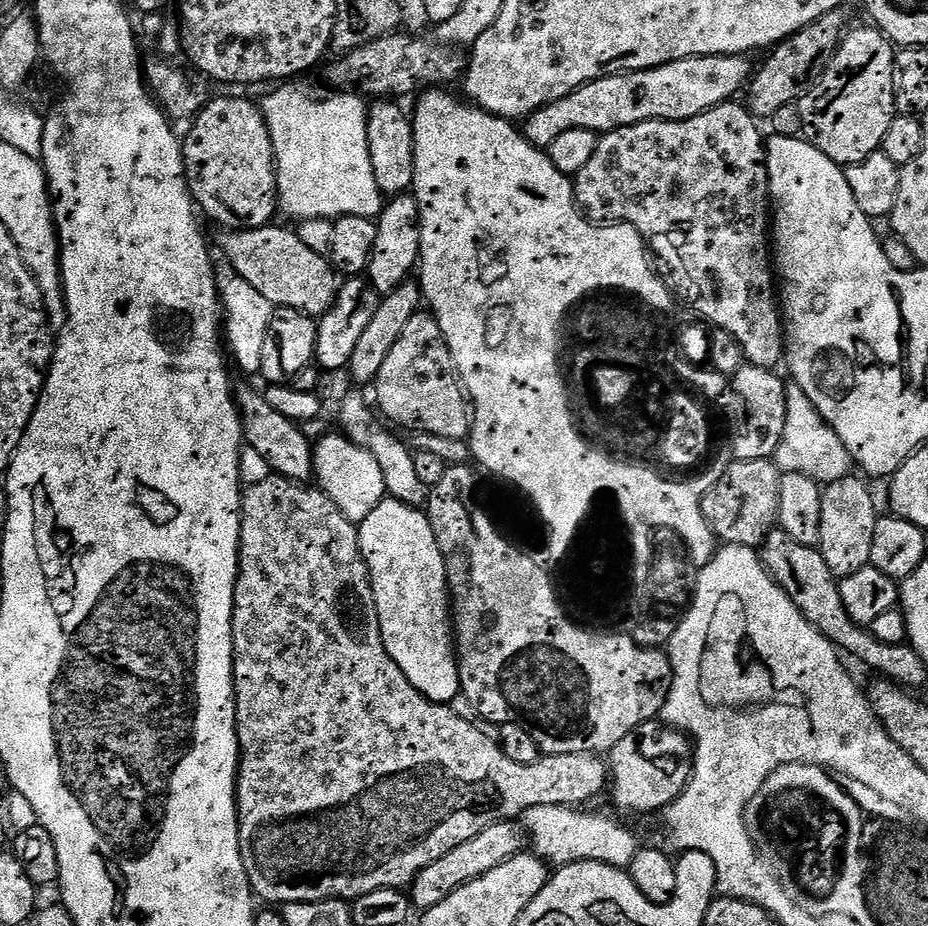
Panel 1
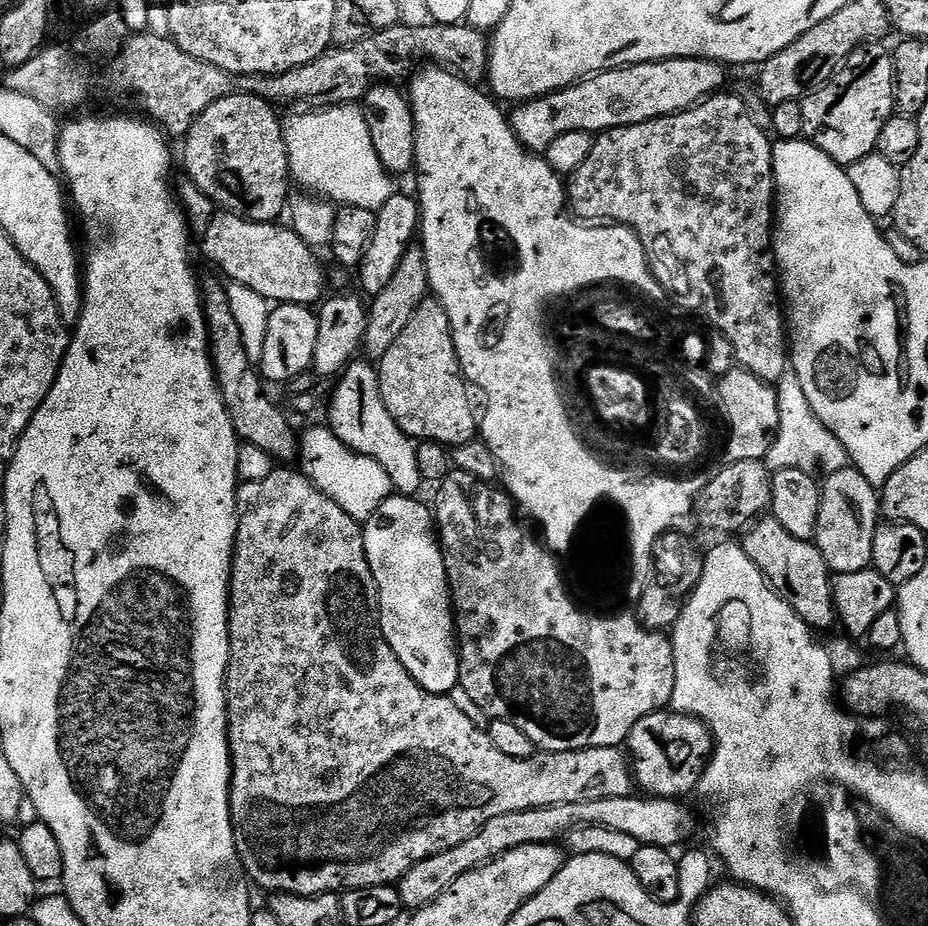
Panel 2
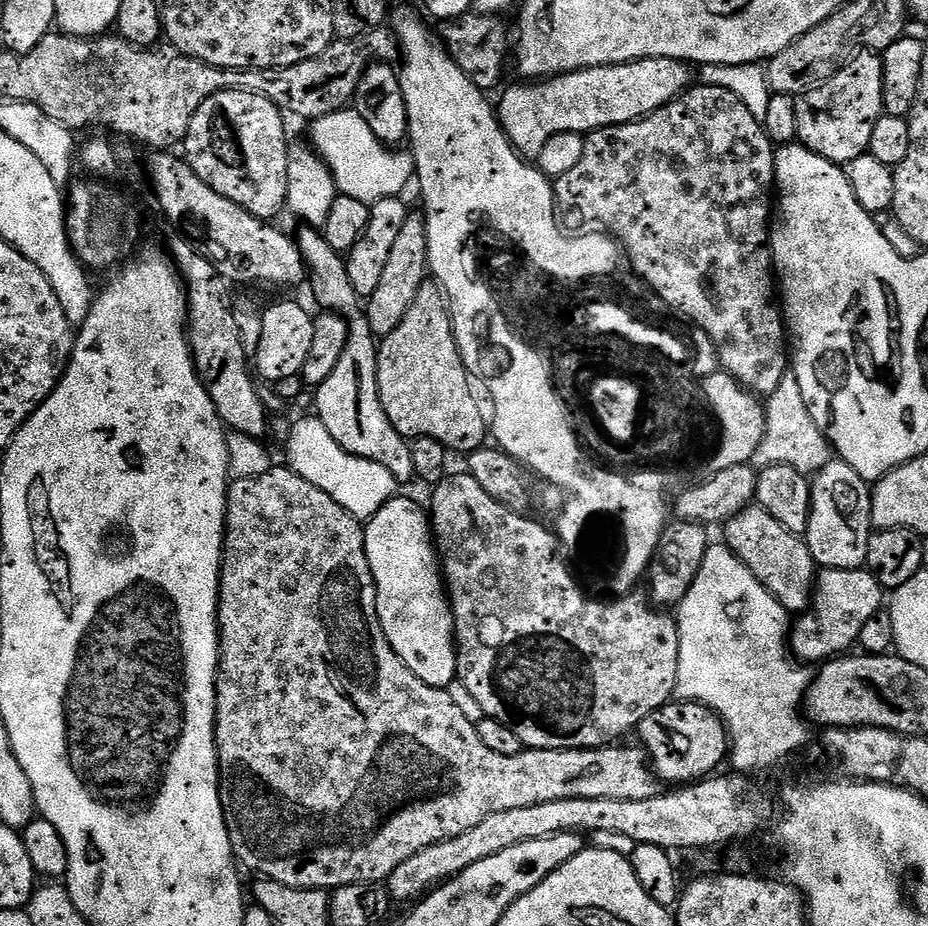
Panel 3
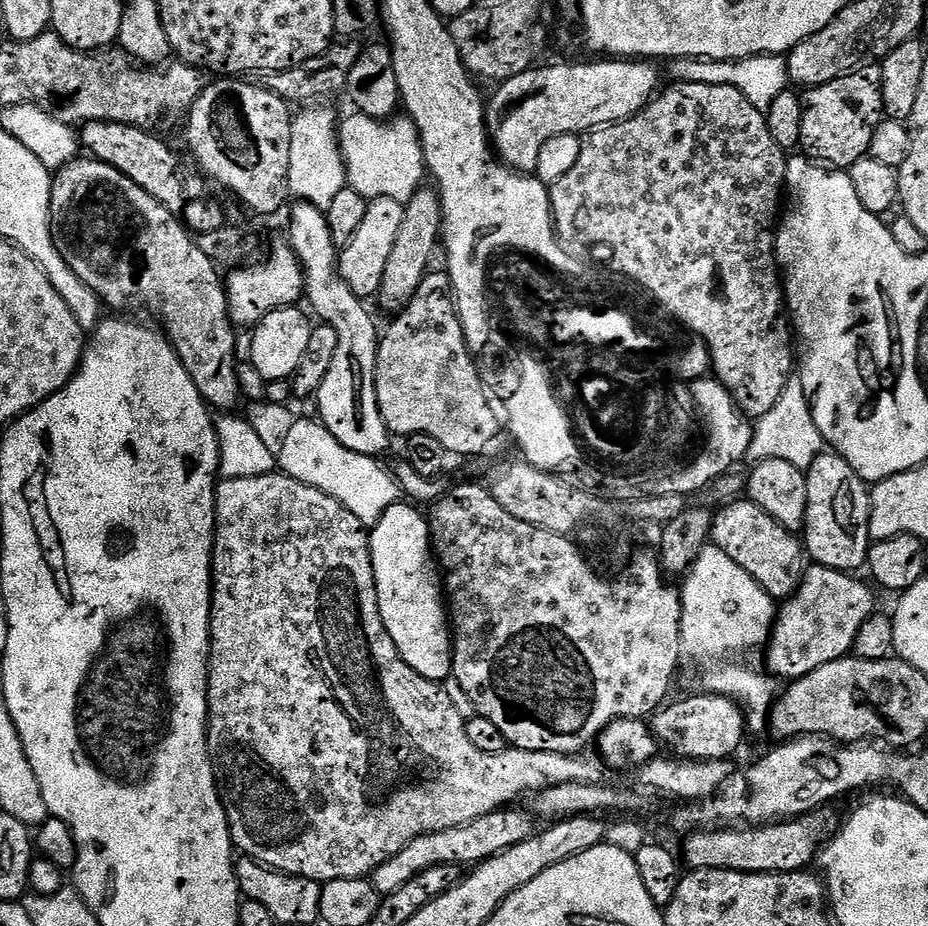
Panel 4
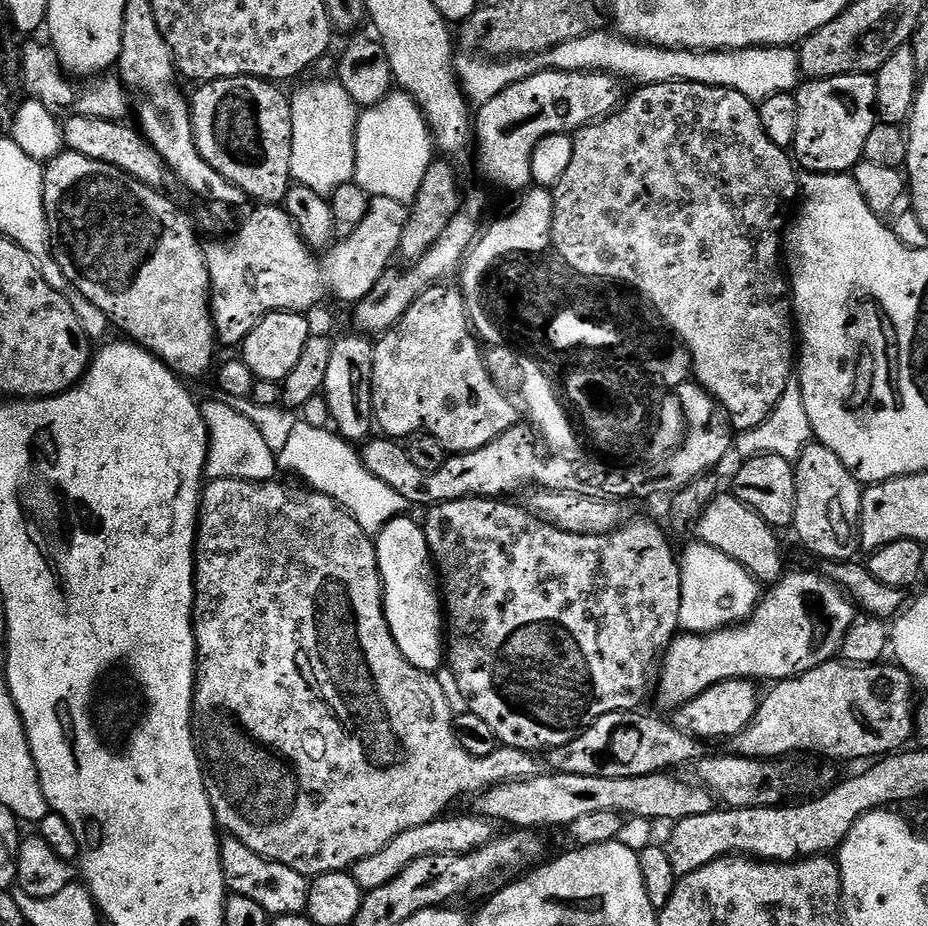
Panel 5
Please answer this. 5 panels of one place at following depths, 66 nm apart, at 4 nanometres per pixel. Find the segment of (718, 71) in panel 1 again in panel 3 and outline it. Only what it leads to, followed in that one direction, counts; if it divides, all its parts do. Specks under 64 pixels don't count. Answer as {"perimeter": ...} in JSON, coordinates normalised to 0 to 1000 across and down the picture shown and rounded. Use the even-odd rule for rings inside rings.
{"perimeter":[[[700,63],[611,78],[609,82],[596,82],[581,89],[559,89],[553,95],[544,94],[539,112],[537,108],[539,135],[552,159],[573,175],[584,166],[584,158],[588,158],[597,145],[633,145],[645,138],[691,130],[741,98],[747,90],[746,82],[748,86],[747,75],[738,66]]]}

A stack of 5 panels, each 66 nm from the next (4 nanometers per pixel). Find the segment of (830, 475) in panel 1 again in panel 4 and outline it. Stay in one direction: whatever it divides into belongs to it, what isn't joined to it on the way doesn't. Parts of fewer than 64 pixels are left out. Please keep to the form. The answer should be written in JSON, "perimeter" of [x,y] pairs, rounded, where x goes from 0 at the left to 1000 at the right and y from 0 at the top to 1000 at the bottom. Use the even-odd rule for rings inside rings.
{"perimeter":[[[856,404],[847,413],[847,421],[843,421],[838,434],[834,434],[831,443],[825,443],[825,447],[814,455],[805,500],[814,503],[830,495],[843,495],[843,499],[851,499],[870,508],[889,484],[886,469],[877,457],[875,440],[869,430],[869,417],[864,417],[861,404]]]}

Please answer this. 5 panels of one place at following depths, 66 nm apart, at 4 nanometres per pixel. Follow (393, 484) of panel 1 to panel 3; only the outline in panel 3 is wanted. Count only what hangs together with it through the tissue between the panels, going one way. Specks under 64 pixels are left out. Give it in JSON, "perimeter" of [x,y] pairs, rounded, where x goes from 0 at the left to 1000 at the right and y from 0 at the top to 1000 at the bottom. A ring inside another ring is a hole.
{"perimeter":[[[328,244],[317,258],[328,280],[331,310],[336,310],[336,320],[351,337],[363,337],[375,352],[373,378],[369,378],[369,387],[364,387],[364,395],[356,403],[356,408],[339,420],[338,445],[356,464],[356,473],[364,477],[377,490],[386,495],[394,495],[399,499],[407,499],[407,503],[416,503],[420,512],[425,512],[428,524],[445,522],[448,509],[442,496],[442,478],[436,471],[416,451],[416,443],[412,443],[412,434],[407,425],[407,364],[399,356],[397,338],[390,332],[390,322],[381,313],[381,305],[377,305],[375,282],[367,273],[351,261],[348,249],[344,246]]]}

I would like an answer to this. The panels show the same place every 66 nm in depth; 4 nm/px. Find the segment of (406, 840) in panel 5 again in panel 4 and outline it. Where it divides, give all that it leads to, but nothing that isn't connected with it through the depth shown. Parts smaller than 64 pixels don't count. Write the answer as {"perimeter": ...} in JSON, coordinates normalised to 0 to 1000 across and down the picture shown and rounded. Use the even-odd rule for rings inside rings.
{"perimeter":[[[560,870],[538,873],[534,877],[519,879],[519,883],[511,883],[511,888],[502,888],[498,892],[485,892],[485,896],[472,896],[468,901],[459,901],[446,905],[440,914],[433,914],[429,922],[416,927],[412,935],[407,935],[399,945],[401,956],[411,969],[419,968],[425,961],[438,957],[442,948],[463,940],[468,935],[512,935],[522,932],[546,916],[558,914],[570,907],[579,897],[580,890],[572,876],[565,877]]]}

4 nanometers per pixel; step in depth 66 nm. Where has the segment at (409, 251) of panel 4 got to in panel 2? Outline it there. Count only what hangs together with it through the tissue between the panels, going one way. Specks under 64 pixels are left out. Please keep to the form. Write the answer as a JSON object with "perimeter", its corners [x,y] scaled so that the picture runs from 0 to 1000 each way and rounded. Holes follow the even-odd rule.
{"perimeter":[[[442,267],[438,270],[433,283],[429,283],[429,292],[425,292],[425,300],[420,300],[416,313],[400,321],[397,333],[397,351],[390,373],[391,383],[398,390],[408,391],[416,382],[416,378],[420,378],[420,374],[425,374],[429,361],[433,361],[433,356],[438,356],[442,343],[446,343],[446,335],[450,335],[450,330],[455,330],[455,326],[462,323],[462,320],[461,293],[456,267]]]}

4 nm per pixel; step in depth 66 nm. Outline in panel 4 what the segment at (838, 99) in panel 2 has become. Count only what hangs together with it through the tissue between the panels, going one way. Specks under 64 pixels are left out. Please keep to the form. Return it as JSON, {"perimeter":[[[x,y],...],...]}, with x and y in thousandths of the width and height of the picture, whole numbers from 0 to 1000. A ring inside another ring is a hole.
{"perimeter":[[[919,76],[912,82],[905,82],[899,89],[887,91],[880,95],[872,95],[865,100],[866,118],[864,119],[864,149],[862,160],[865,167],[883,175],[888,179],[895,179],[901,184],[913,184],[920,175],[935,167],[938,149],[942,149],[942,140],[948,135],[953,125],[948,89],[935,76]]]}

